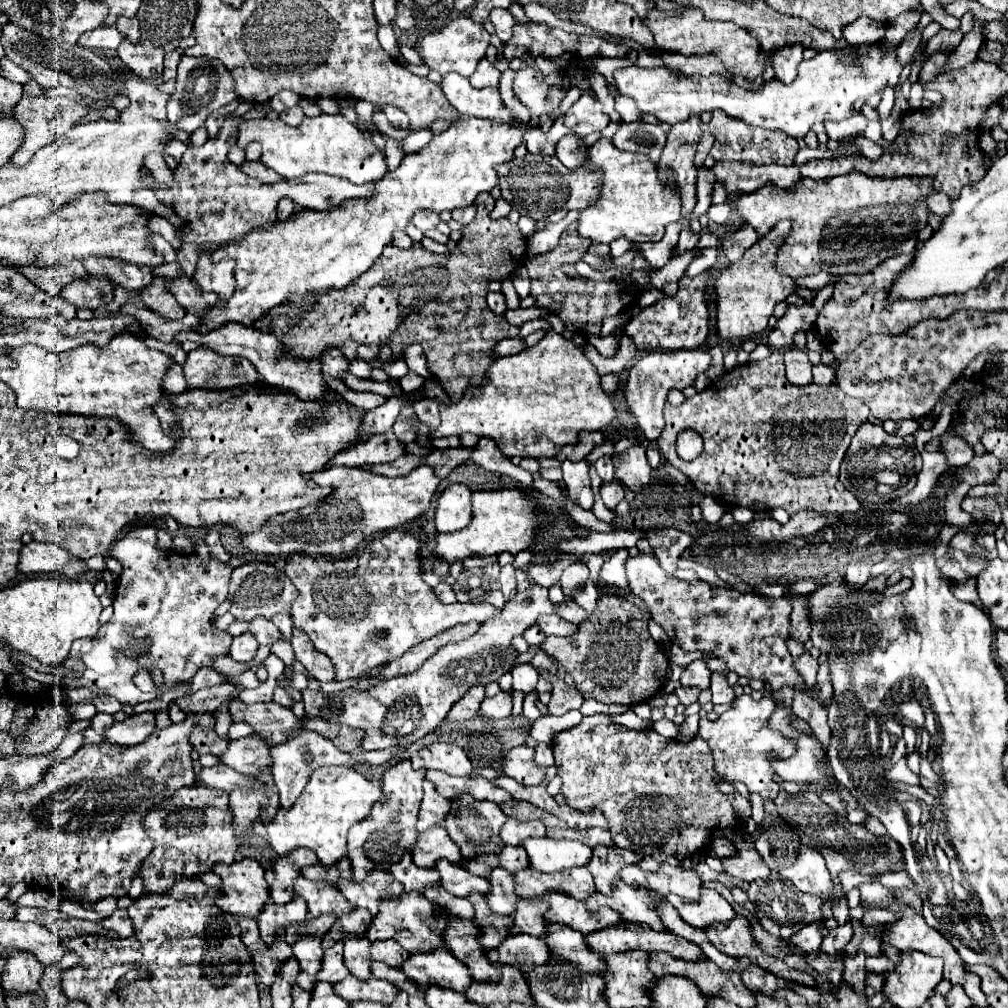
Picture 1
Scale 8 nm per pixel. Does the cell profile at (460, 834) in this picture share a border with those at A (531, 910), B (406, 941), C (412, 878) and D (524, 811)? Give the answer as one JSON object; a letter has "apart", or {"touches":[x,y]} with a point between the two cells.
{"A":"apart","B":"apart","C":"apart","D":{"touches":[502,810]}}

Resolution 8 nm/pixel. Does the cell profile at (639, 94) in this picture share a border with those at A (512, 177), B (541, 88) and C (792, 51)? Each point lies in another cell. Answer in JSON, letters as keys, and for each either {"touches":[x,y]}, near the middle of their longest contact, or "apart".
{"A":"apart","B":"apart","C":{"touches":[793,79]}}

